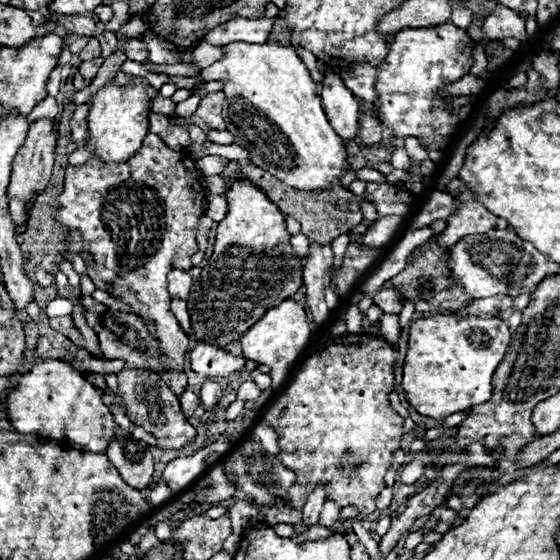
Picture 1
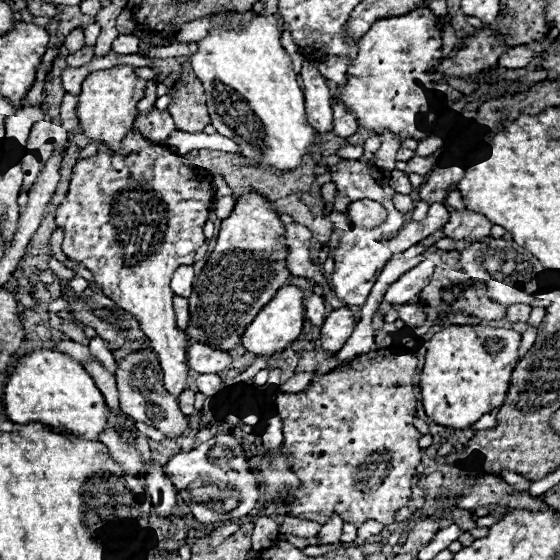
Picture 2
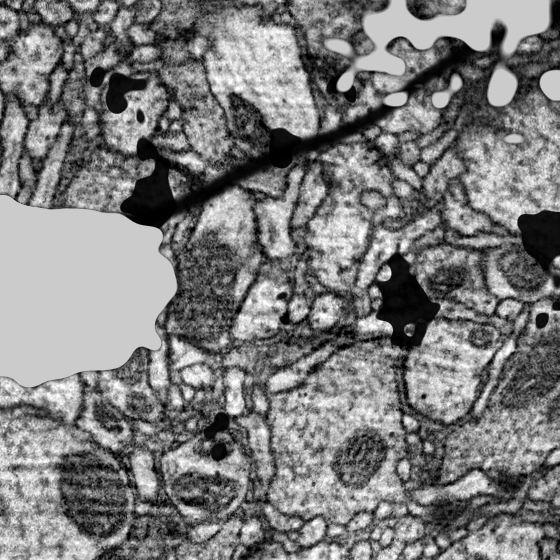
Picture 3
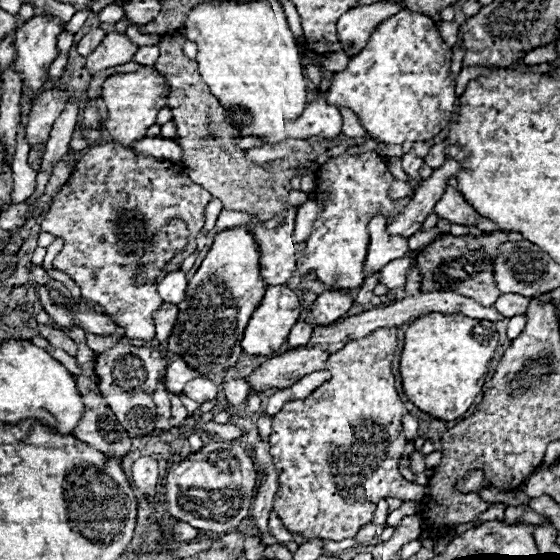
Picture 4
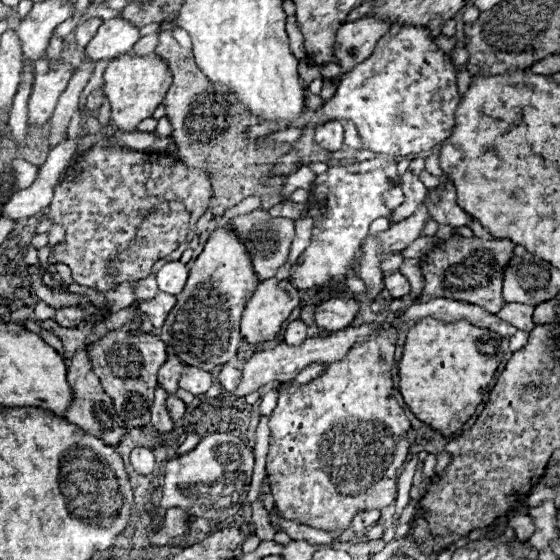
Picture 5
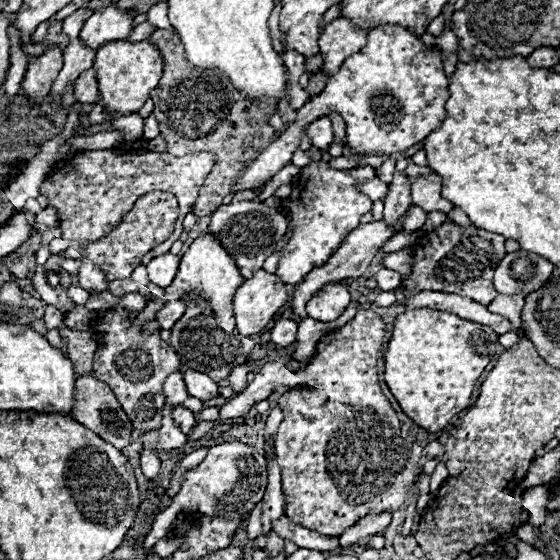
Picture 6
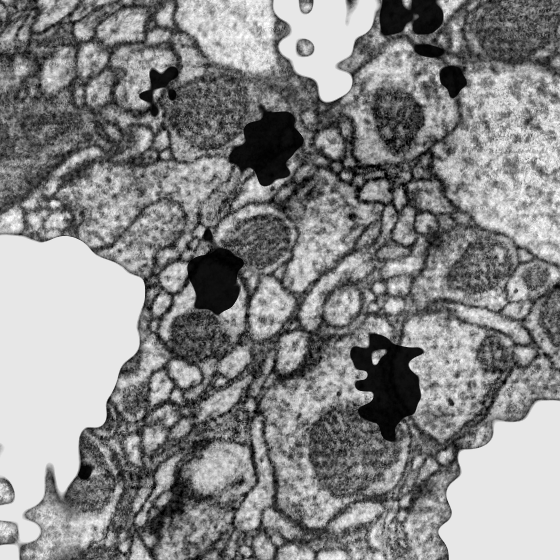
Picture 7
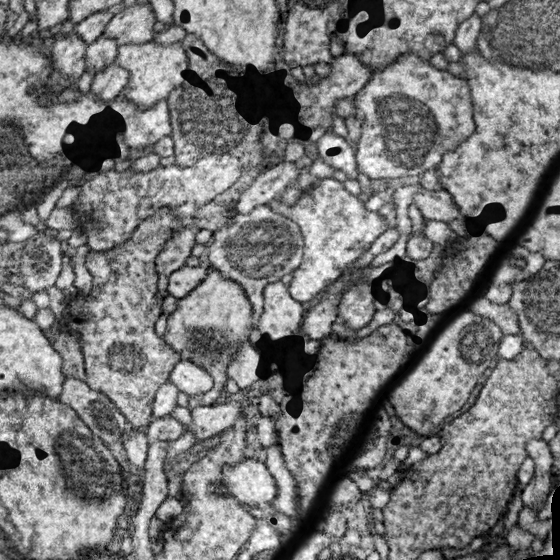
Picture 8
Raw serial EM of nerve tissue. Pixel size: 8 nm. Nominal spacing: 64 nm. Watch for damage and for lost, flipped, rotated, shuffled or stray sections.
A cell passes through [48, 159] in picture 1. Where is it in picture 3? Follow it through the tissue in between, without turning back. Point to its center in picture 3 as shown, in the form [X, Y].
[42, 132]

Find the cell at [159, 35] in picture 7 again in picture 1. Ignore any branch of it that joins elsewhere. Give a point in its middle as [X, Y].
[136, 50]

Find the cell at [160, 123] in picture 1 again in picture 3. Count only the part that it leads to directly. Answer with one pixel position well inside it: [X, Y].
[179, 142]

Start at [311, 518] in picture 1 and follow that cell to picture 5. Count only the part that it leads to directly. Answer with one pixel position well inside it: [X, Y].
[298, 553]

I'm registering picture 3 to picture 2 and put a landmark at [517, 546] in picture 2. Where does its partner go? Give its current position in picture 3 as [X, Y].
[505, 540]

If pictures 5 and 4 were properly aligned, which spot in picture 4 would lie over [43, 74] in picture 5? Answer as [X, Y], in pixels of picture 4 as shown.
[45, 83]

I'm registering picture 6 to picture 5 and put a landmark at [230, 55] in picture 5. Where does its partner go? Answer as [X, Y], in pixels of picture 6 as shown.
[219, 48]

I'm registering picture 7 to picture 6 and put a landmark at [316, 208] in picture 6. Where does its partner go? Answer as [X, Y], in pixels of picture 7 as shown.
[327, 215]

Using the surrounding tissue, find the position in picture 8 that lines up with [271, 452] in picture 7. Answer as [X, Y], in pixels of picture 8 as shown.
[289, 465]

